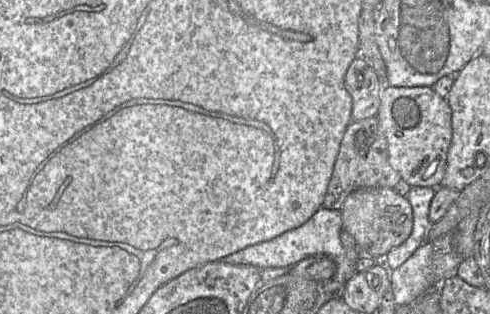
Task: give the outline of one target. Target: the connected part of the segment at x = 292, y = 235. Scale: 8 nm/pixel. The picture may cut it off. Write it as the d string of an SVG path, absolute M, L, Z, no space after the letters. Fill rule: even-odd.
M322 206L318 211L301 226L288 230L281 235L264 242L248 246L221 259L229 264L248 264L258 268L293 267L307 257L324 254L329 256L336 264L336 271L331 278L344 286L353 276L354 262L347 257L346 250L341 242L340 233L343 229L341 210L328 209Z

